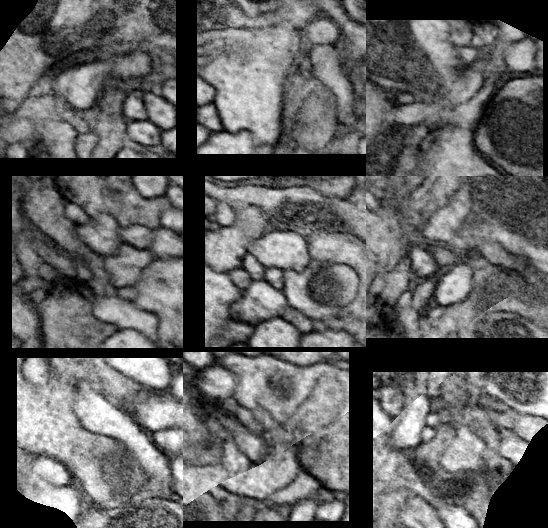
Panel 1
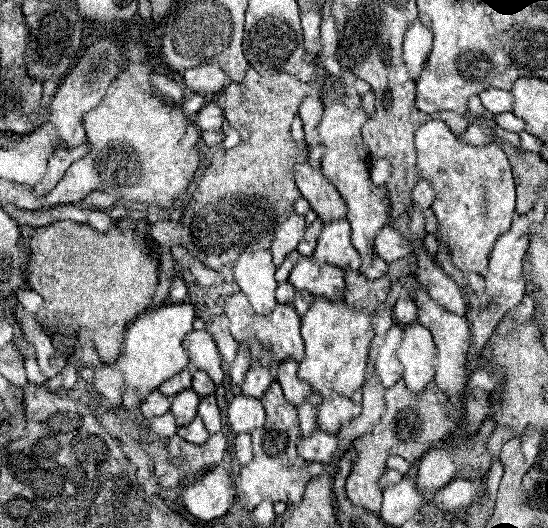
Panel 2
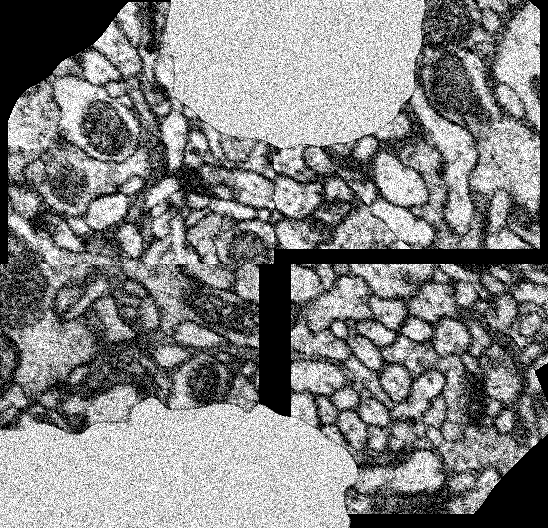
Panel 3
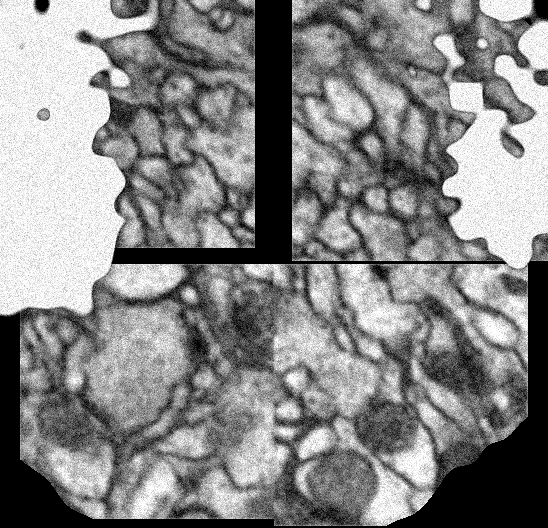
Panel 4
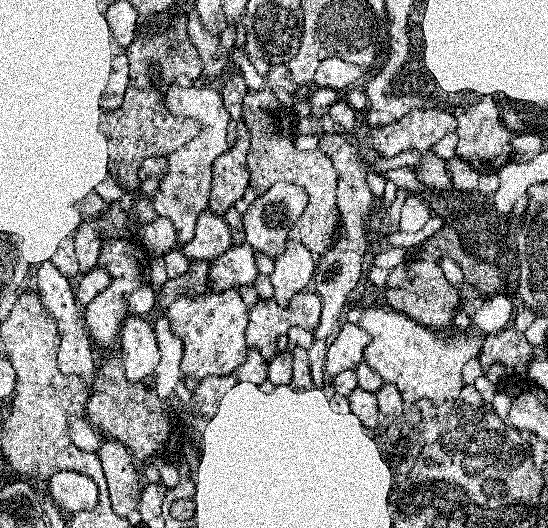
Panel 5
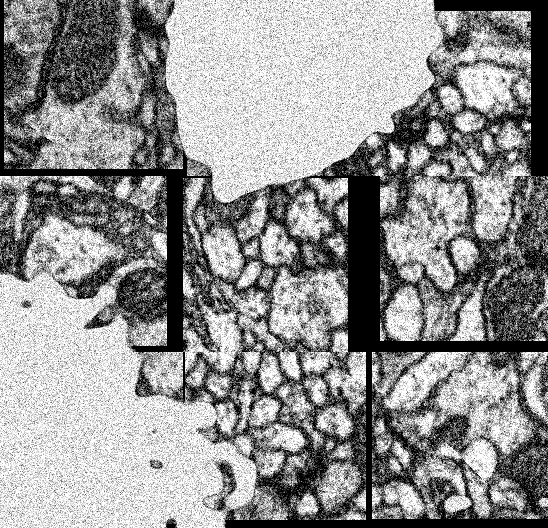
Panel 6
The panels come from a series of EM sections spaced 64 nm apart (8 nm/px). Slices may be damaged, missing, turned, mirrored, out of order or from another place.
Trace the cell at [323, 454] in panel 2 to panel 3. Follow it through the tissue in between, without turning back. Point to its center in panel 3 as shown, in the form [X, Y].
[451, 337]

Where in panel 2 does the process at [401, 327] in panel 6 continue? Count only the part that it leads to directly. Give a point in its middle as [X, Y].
[419, 355]

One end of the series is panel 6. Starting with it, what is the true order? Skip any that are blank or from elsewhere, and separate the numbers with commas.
6, 3, 1, 5, 4, 2

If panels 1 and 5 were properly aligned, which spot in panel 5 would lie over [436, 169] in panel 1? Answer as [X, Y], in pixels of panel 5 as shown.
[467, 151]

